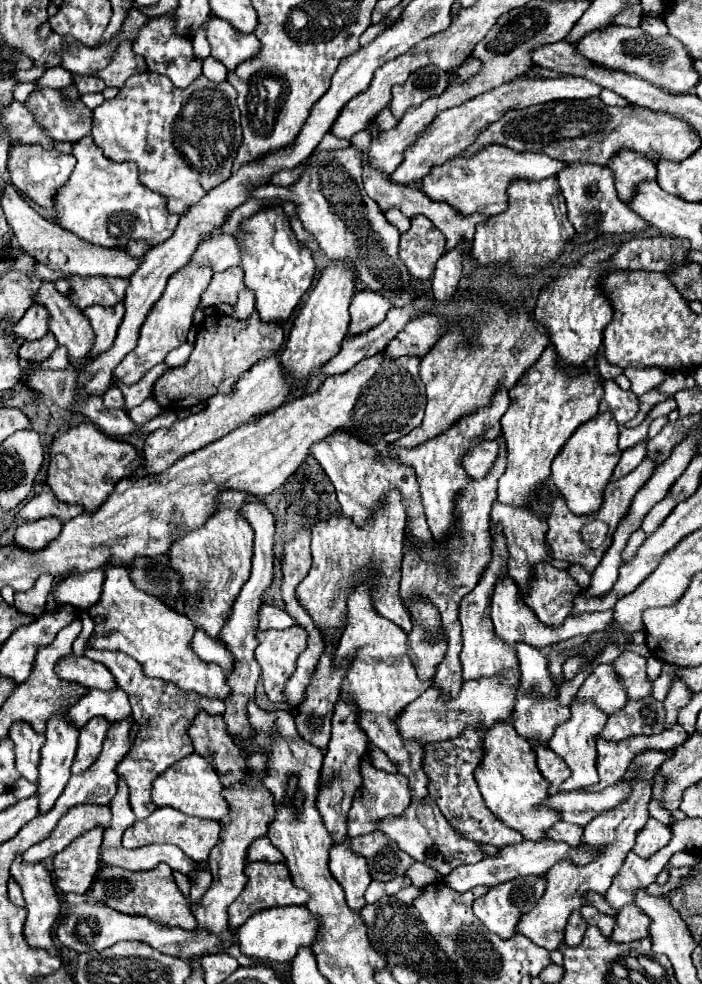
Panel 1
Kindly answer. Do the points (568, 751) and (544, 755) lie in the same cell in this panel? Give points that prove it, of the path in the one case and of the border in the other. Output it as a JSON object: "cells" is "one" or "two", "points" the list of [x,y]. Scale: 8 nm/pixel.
{"cells":"two","points":[[546,744],[547,747],[550,747],[550,750],[556,752],[564,760],[571,770],[569,778],[560,786],[561,791]]}

